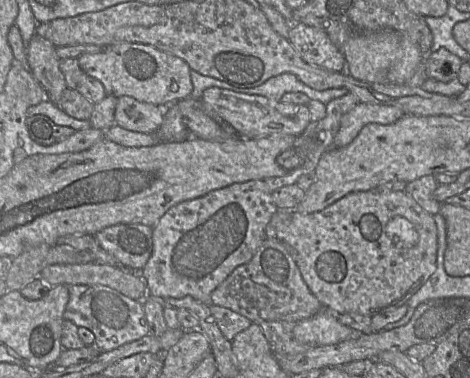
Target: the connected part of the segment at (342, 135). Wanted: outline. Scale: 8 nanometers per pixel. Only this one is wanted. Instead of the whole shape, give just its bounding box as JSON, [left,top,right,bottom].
[332,102,404,148]

